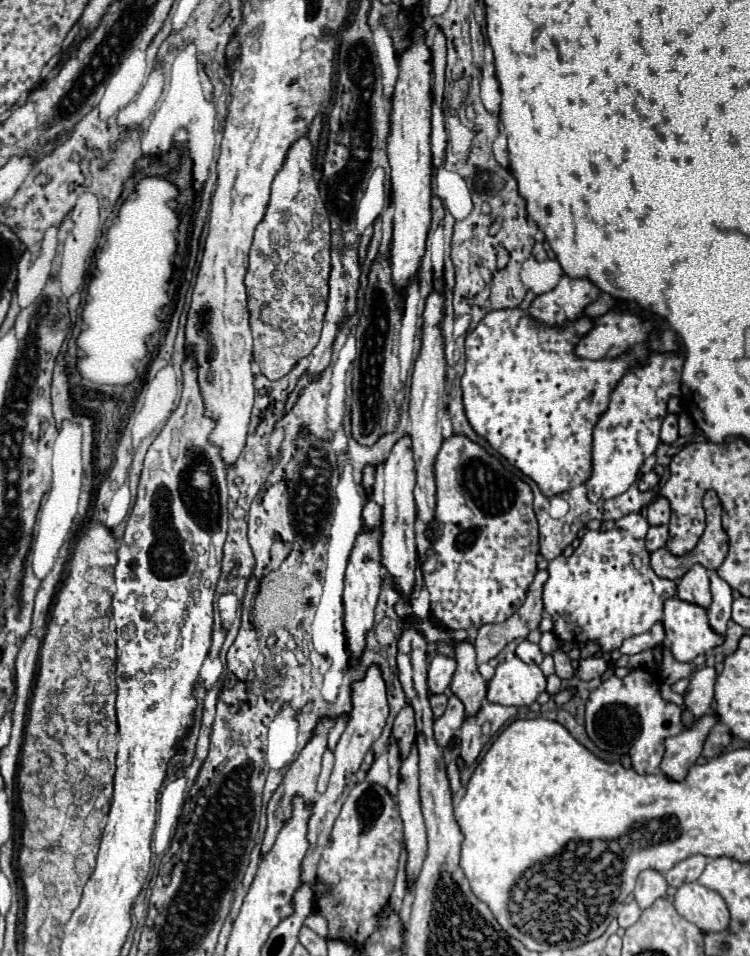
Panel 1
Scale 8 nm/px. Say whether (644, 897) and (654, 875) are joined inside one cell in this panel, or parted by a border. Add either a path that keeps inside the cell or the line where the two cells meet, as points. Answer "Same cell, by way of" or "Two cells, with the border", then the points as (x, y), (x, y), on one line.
Same cell, by way of (649, 885)

